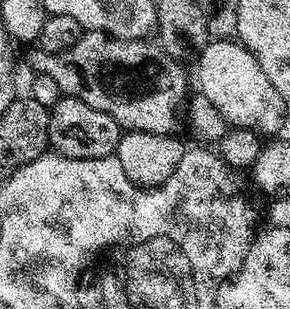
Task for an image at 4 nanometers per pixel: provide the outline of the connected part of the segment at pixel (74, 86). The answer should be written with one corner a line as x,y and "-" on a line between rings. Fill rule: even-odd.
86,31
72,49
49,55
35,50
28,60
35,72
52,77
63,96
71,95
100,113
108,113
123,132
175,134
178,110
186,99
186,71
175,56
169,55
149,38
121,39
105,31

